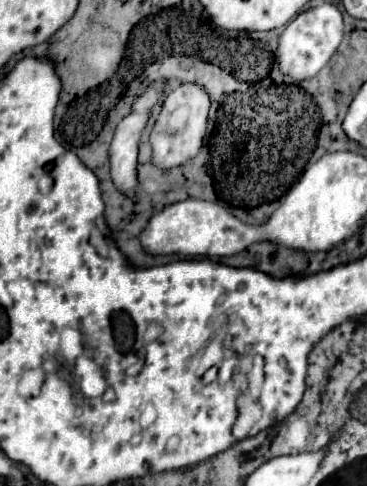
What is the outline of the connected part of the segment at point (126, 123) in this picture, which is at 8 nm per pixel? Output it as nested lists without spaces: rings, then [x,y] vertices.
[[[163,83],[149,85],[149,89],[135,101],[131,115],[127,115],[115,131],[115,137],[109,149],[111,177],[115,187],[125,195],[133,195],[133,189],[137,185],[137,171],[135,171],[137,143],[149,119],[149,109],[153,103],[159,101],[161,91],[163,91]]]

